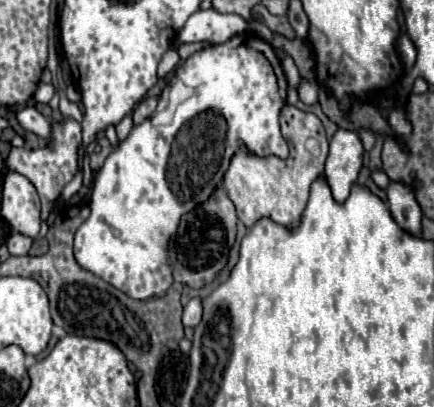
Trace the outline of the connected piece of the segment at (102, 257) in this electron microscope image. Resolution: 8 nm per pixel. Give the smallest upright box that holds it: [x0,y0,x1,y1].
[74,32,288,300]

